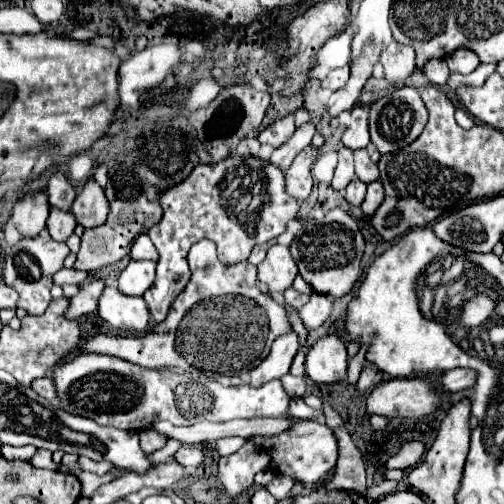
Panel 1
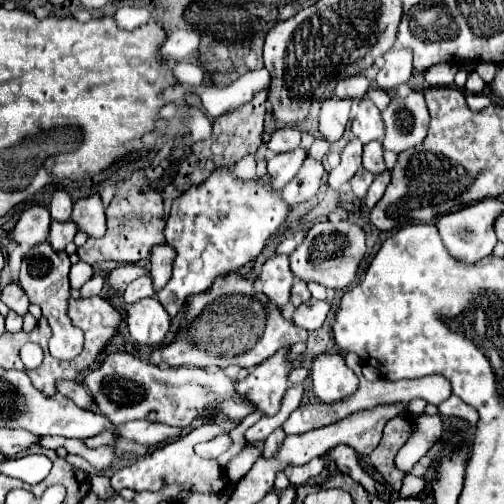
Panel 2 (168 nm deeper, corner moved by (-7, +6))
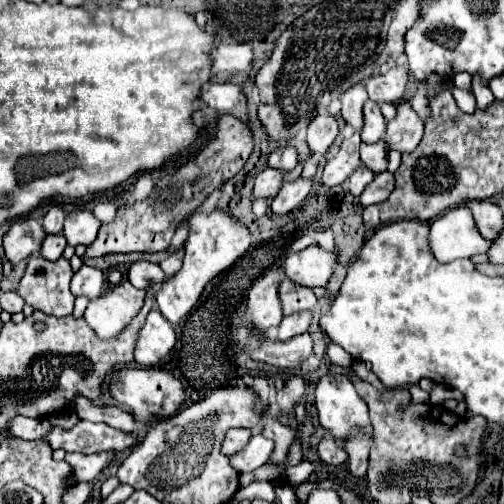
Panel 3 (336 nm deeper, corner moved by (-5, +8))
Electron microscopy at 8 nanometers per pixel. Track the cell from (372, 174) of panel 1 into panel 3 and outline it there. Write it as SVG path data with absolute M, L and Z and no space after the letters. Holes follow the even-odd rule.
M384 140L376 144L360 144L360 160L374 174L380 174L388 166L388 146L384 144Z

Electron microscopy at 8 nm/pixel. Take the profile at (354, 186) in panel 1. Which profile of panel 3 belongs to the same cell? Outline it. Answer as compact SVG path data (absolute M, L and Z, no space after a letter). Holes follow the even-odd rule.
M360 166L356 168L356 172L348 178L348 188L350 188L350 194L354 196L360 196L360 192L374 180L374 174L372 170L368 170L366 166Z

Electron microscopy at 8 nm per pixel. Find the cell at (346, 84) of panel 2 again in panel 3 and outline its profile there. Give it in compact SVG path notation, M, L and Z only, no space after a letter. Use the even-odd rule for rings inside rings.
M356 84L350 90L346 90L342 94L342 118L346 120L346 124L350 124L356 132L362 130L364 124L364 116L362 116L362 106L366 104L368 94L364 84Z

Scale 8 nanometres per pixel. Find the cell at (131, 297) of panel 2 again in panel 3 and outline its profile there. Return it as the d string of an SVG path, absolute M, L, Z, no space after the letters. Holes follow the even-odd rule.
M128 280L110 286L102 296L92 300L84 312L88 326L102 340L114 340L126 324L140 312L146 290L134 288Z

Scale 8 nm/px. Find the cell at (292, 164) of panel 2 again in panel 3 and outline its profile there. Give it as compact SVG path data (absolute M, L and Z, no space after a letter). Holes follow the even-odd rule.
M266 168L262 170L258 176L256 176L256 184L254 184L254 190L252 190L252 200L258 200L258 198L272 198L278 194L280 186L282 186L282 176L286 172L278 172L274 168ZM258 180L260 180L260 186L258 186Z

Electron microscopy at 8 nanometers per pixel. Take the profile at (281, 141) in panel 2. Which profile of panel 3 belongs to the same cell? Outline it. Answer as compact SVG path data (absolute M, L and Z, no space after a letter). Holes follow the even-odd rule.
M284 146L284 148L278 148L270 154L268 158L268 166L274 168L274 170L294 170L294 166L298 164L298 154L292 146Z

